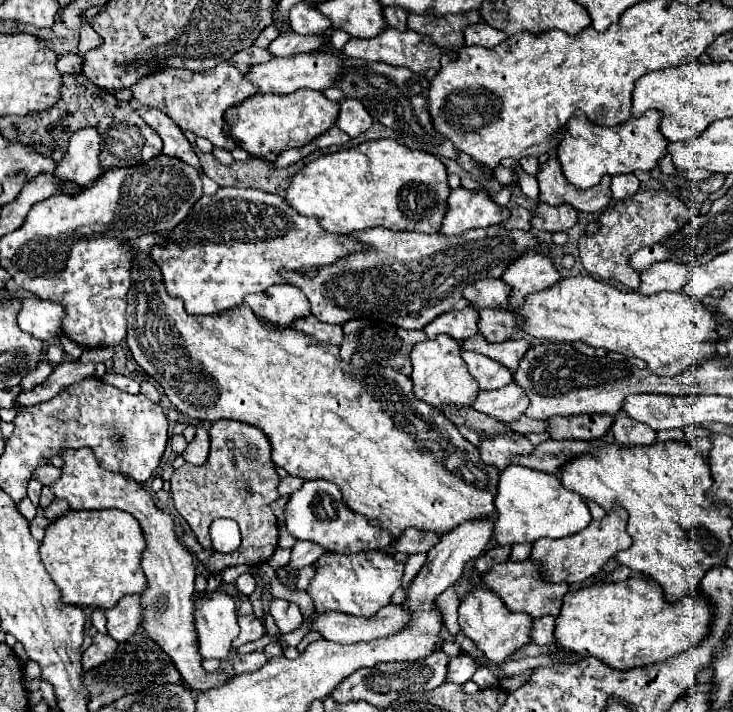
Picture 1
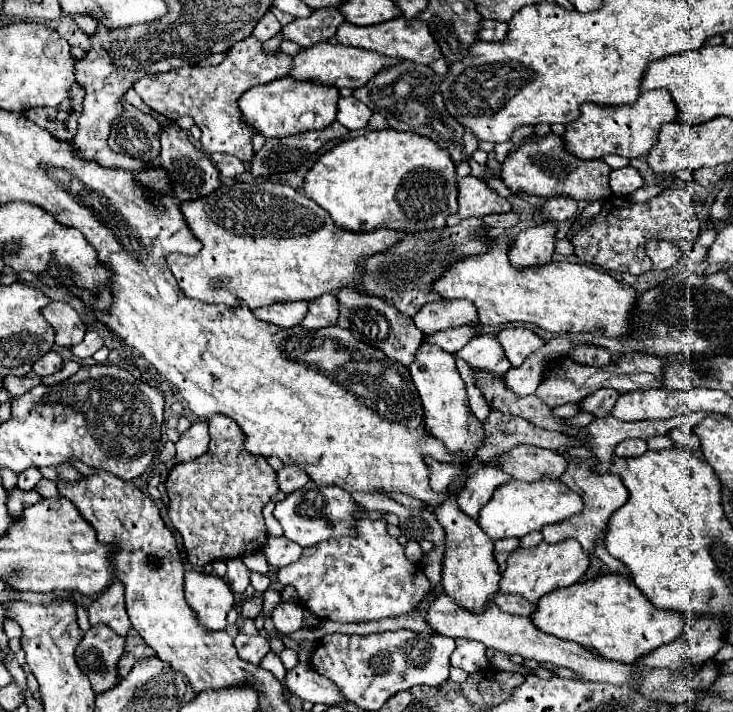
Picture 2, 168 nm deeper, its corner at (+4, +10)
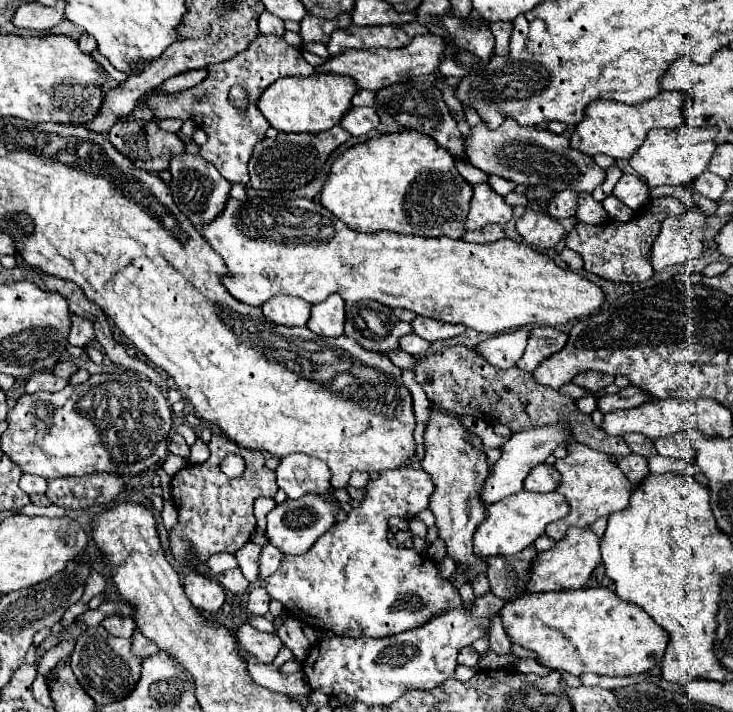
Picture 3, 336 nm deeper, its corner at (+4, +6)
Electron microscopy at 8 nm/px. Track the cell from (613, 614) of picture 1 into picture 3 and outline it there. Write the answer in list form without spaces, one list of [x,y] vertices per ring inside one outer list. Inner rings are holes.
[[[580,588],[562,592],[524,594],[500,610],[512,644],[536,654],[536,662],[570,672],[606,676],[636,676],[650,672],[664,656],[668,634],[640,606],[616,598],[608,588]]]

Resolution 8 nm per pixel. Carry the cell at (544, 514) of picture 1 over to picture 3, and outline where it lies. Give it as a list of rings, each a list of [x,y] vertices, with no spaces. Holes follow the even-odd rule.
[[[522,490],[500,502],[494,502],[488,506],[488,518],[474,532],[474,554],[478,554],[478,558],[518,554],[520,550],[528,548],[538,536],[542,536],[550,522],[564,518],[568,510],[570,506],[558,492],[536,494]]]

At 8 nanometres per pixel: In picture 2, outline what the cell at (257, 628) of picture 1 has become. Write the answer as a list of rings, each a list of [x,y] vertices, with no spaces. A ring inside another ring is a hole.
[[[254,596],[254,598],[248,598],[244,604],[242,604],[242,614],[248,616],[248,618],[256,618],[262,610],[262,596]]]

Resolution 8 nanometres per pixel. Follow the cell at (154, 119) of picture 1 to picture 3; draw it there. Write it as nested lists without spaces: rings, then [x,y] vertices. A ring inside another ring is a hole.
[[[200,154],[174,156],[170,162],[170,172],[174,202],[188,216],[196,230],[202,230],[202,226],[210,224],[226,208],[232,184],[226,182],[226,178],[222,178],[222,174],[218,174],[218,170],[210,162],[206,162]]]

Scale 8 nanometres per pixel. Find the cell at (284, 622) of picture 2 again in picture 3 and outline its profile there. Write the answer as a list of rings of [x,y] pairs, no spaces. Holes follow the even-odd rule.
[[[288,618],[286,620],[286,624],[282,626],[282,628],[278,628],[278,632],[276,632],[278,636],[280,636],[280,640],[284,642],[284,646],[286,648],[290,648],[292,650],[292,654],[294,654],[294,658],[296,660],[304,660],[306,658],[306,654],[308,654],[308,650],[310,650],[310,642],[308,642],[308,638],[304,636],[304,632],[302,632],[302,626],[300,626],[300,622],[298,620],[294,620],[294,618]]]

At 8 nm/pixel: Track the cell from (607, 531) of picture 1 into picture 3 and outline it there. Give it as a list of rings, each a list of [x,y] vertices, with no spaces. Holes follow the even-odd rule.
[[[576,440],[570,446],[566,446],[566,450],[568,450],[568,456],[556,460],[554,468],[562,476],[562,484],[556,488],[556,492],[564,494],[566,502],[570,504],[570,514],[558,522],[552,522],[546,528],[546,534],[554,540],[562,540],[570,526],[586,528],[592,522],[596,522],[600,516],[610,516],[612,512],[624,510],[628,506],[630,494],[632,494],[630,480],[610,460],[608,454],[604,454],[600,450],[592,450],[586,444],[580,444]]]

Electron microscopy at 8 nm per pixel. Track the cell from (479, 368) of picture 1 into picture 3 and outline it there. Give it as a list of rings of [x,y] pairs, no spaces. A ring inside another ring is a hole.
[[[520,328],[514,332],[502,332],[494,338],[488,338],[476,346],[476,350],[496,368],[512,368],[516,366],[518,358],[524,354],[530,330]]]

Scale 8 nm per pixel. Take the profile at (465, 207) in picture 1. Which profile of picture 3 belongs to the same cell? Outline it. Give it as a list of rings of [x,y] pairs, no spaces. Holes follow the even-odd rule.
[[[488,184],[474,186],[474,198],[470,204],[470,214],[466,220],[466,230],[480,230],[488,224],[506,224],[512,218],[514,208],[506,204]]]

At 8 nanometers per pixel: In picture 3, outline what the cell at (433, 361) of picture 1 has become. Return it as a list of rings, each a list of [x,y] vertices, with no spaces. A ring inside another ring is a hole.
[[[430,412],[430,420],[424,430],[426,454],[420,466],[434,478],[436,490],[430,498],[430,510],[436,516],[436,526],[440,528],[440,538],[446,542],[446,552],[462,566],[466,566],[470,578],[486,572],[486,562],[472,552],[472,534],[476,526],[486,518],[486,506],[478,502],[478,490],[486,482],[488,464],[486,454],[474,450],[466,442],[468,430],[454,418],[440,412]]]

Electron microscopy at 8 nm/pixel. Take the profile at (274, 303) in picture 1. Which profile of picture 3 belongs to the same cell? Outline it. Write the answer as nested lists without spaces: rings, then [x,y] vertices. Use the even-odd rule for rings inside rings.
[[[278,296],[270,302],[264,302],[262,310],[266,318],[270,318],[270,322],[282,326],[306,326],[310,318],[310,304],[302,298]]]

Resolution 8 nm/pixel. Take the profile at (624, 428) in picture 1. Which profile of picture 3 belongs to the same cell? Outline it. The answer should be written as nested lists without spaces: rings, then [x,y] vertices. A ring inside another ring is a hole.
[[[630,454],[618,460],[620,470],[626,474],[626,478],[632,482],[632,486],[636,488],[638,484],[642,484],[644,476],[648,476],[648,462],[644,456],[638,454]]]

